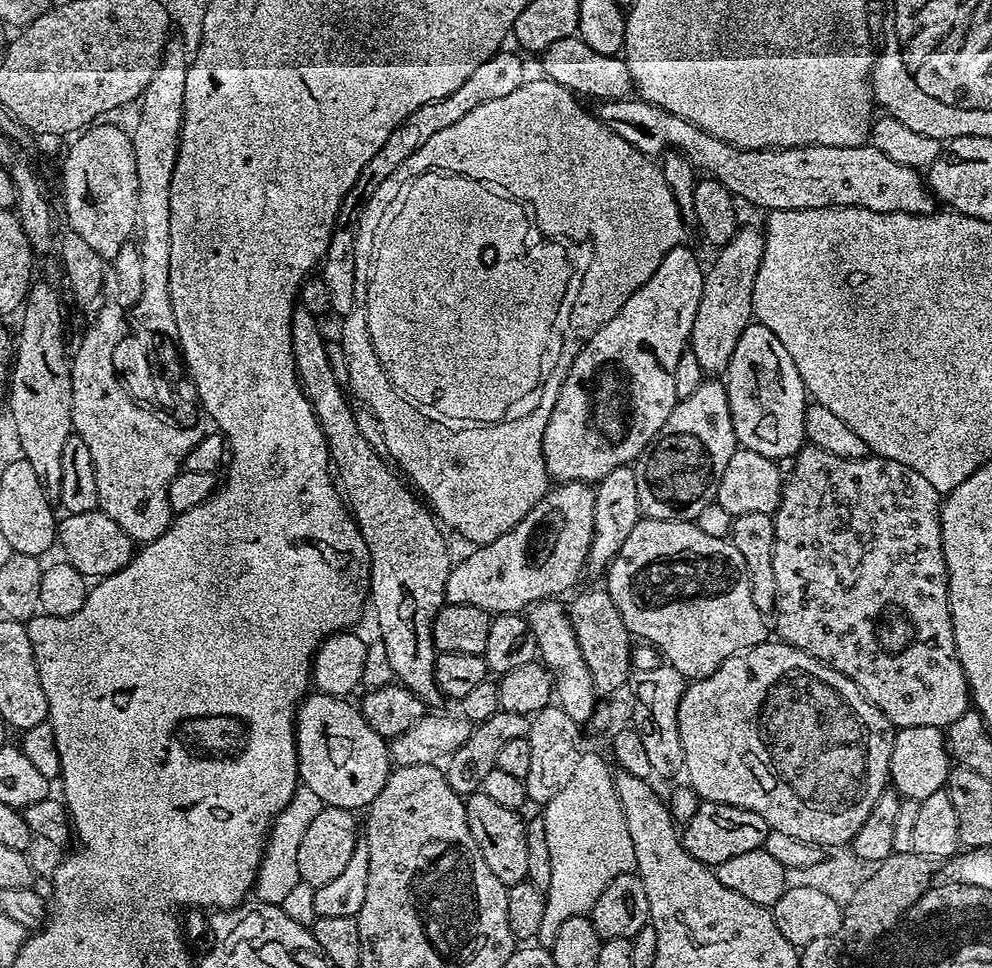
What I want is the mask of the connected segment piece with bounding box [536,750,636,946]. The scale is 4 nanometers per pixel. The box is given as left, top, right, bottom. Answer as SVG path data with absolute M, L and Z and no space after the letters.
M585 751L571 775L569 785L563 787L552 801L543 805L546 842L550 845L550 886L546 889L548 901L546 914L542 918L542 930L538 930L536 935L541 945L551 946L566 918L591 913L594 902L598 902L598 894L602 894L602 890L606 890L606 886L610 886L618 874L635 869L634 842L630 842L630 830L626 830L626 818L622 818L613 769L608 769L609 761L605 760L596 752Z

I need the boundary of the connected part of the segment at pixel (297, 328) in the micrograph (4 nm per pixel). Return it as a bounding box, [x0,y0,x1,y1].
[291,306,454,706]

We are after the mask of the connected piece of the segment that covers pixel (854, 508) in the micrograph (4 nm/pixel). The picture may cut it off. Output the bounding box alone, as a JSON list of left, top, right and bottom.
[774,446,970,730]

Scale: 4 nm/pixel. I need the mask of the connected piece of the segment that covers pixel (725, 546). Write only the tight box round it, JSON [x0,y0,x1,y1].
[606,518,770,682]

